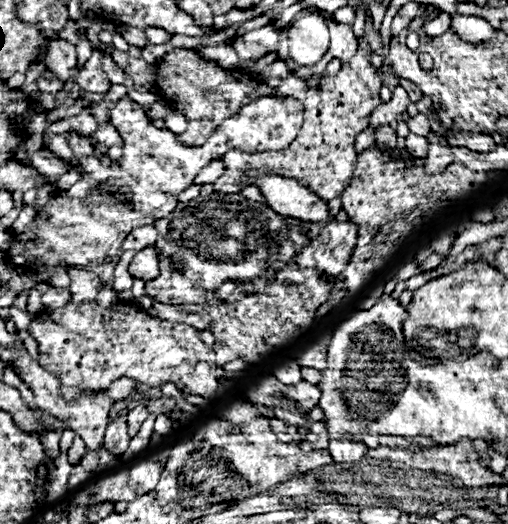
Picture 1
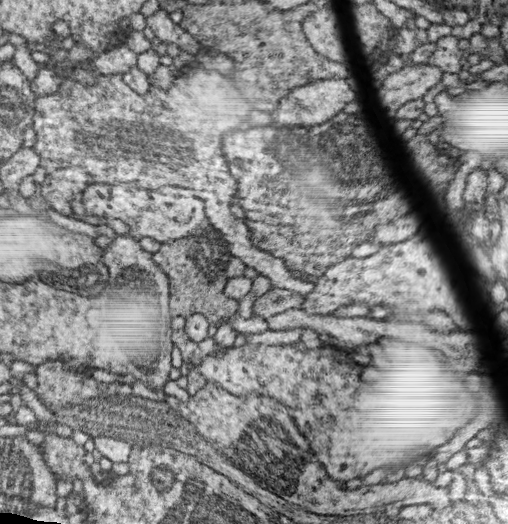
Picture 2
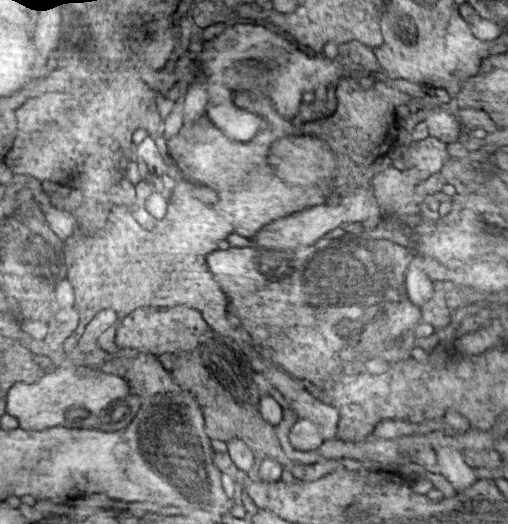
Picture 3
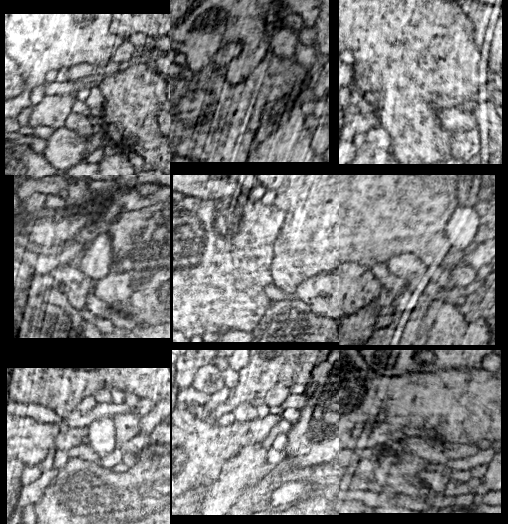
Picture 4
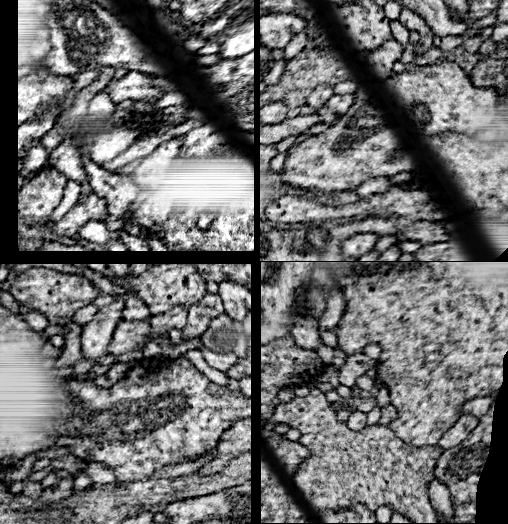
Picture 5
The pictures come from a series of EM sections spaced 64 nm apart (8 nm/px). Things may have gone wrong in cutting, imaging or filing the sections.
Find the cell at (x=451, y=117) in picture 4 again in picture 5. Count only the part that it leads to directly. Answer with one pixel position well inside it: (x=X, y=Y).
(x=474, y=407)

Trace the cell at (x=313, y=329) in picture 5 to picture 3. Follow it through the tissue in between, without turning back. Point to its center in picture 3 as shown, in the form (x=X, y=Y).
(x=194, y=102)

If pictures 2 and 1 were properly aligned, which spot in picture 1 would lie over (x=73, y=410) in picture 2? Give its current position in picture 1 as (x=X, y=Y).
(x=440, y=489)

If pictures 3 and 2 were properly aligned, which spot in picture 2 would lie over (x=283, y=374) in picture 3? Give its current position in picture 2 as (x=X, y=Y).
(x=266, y=257)

